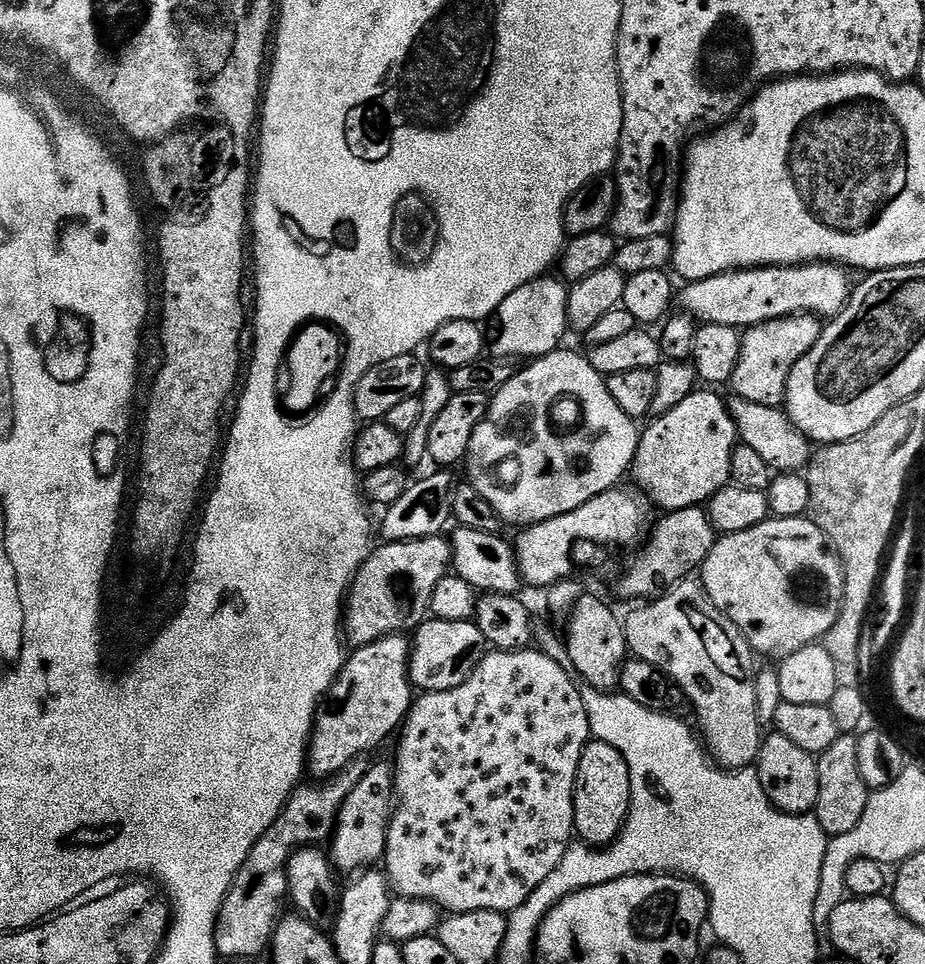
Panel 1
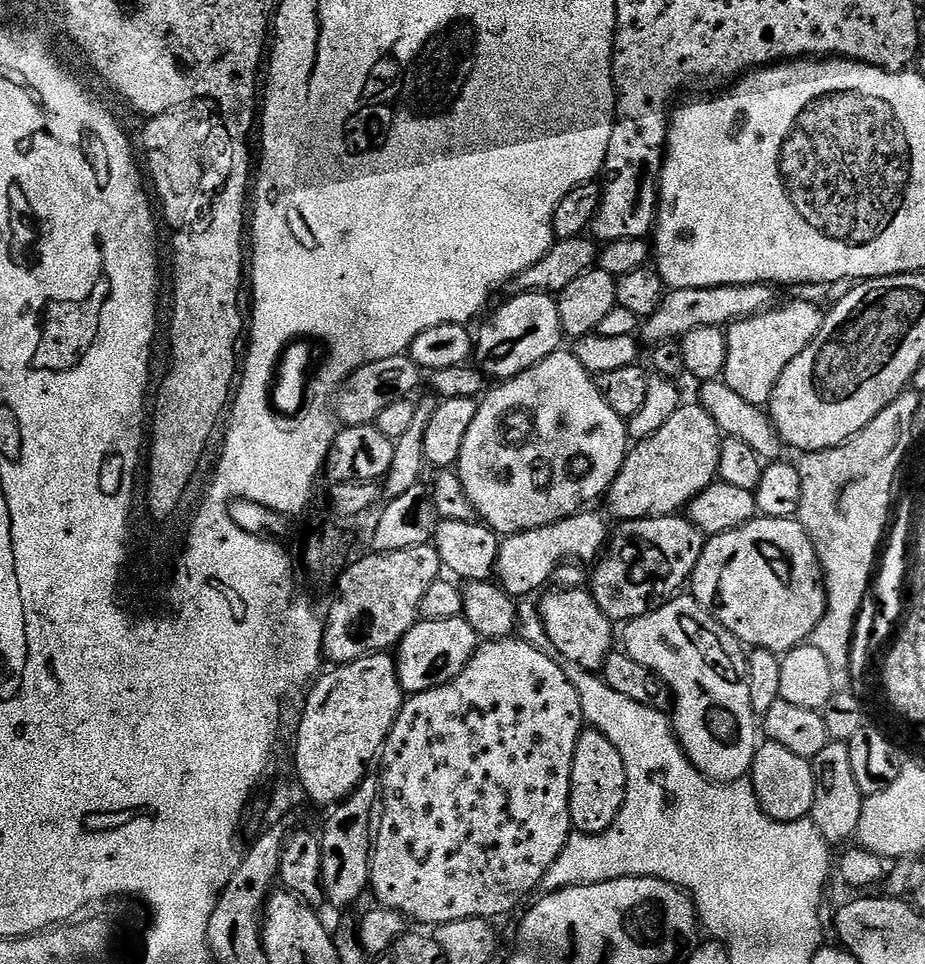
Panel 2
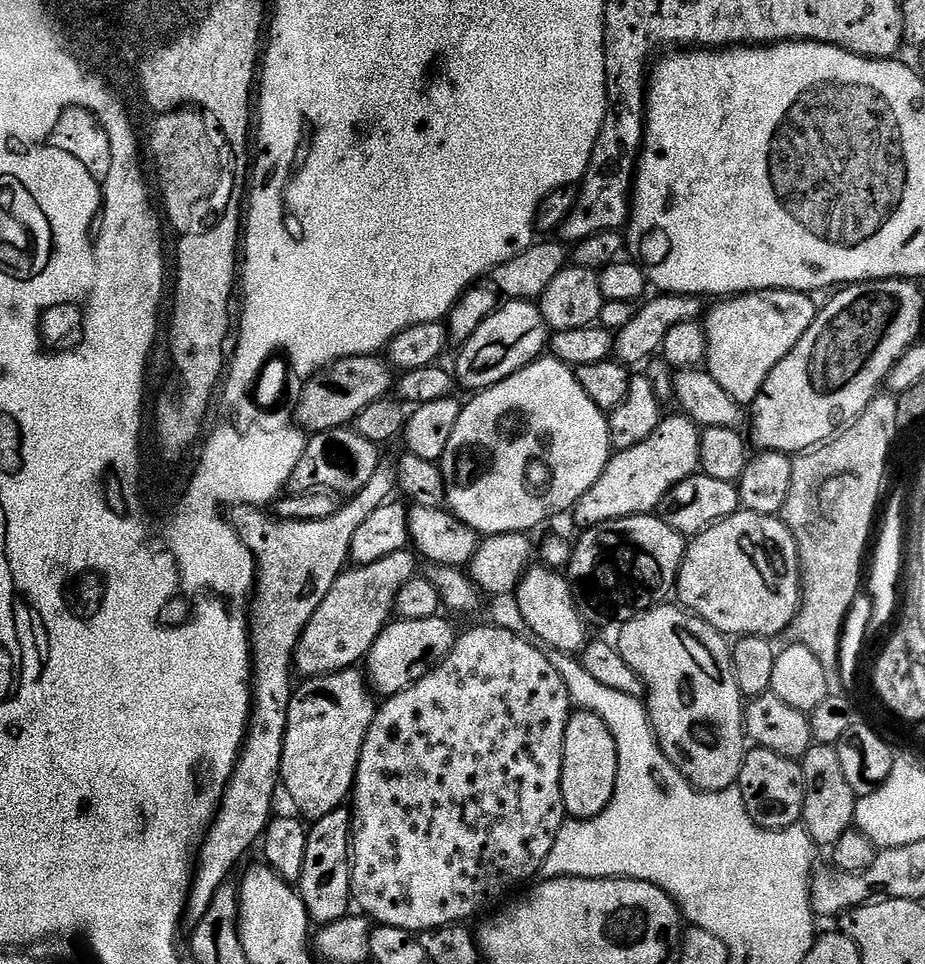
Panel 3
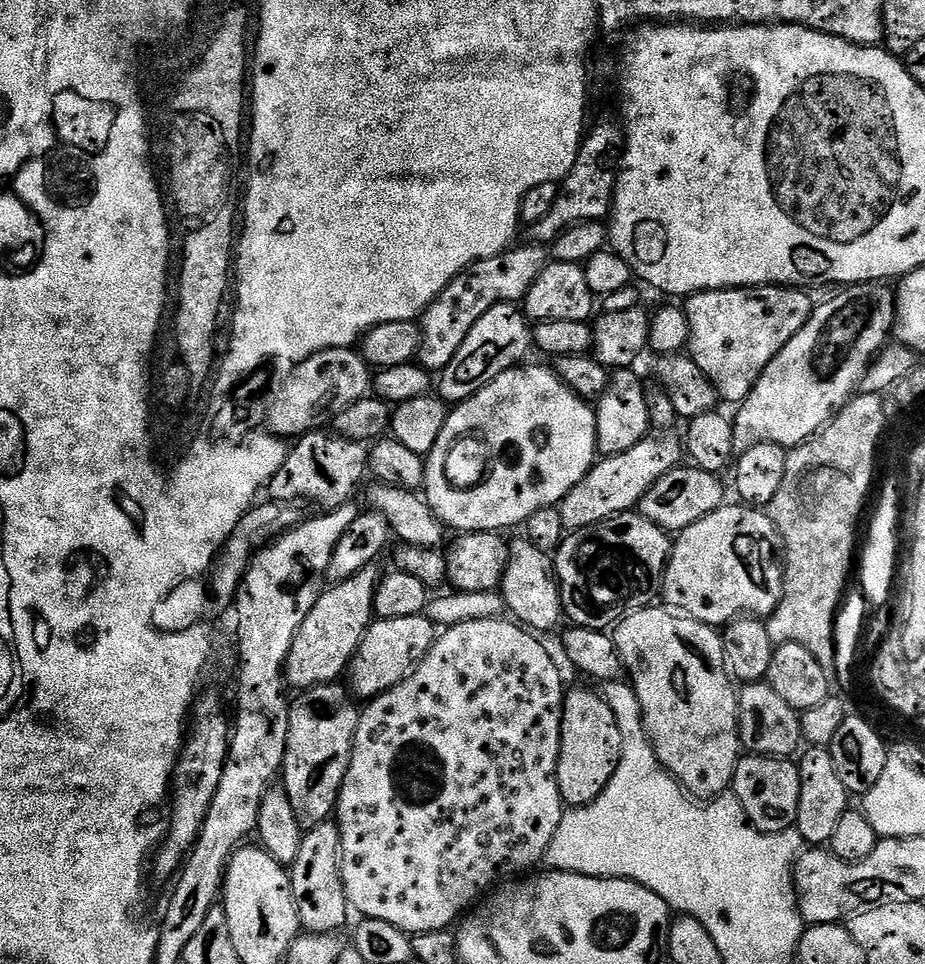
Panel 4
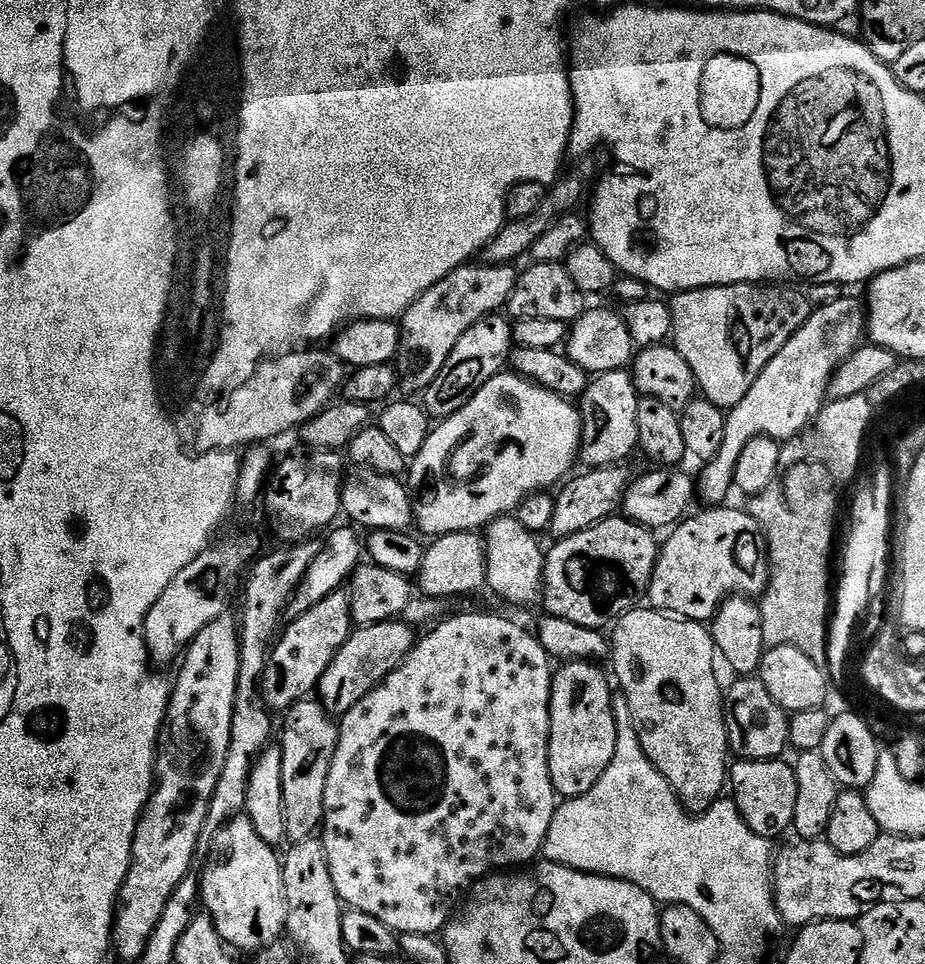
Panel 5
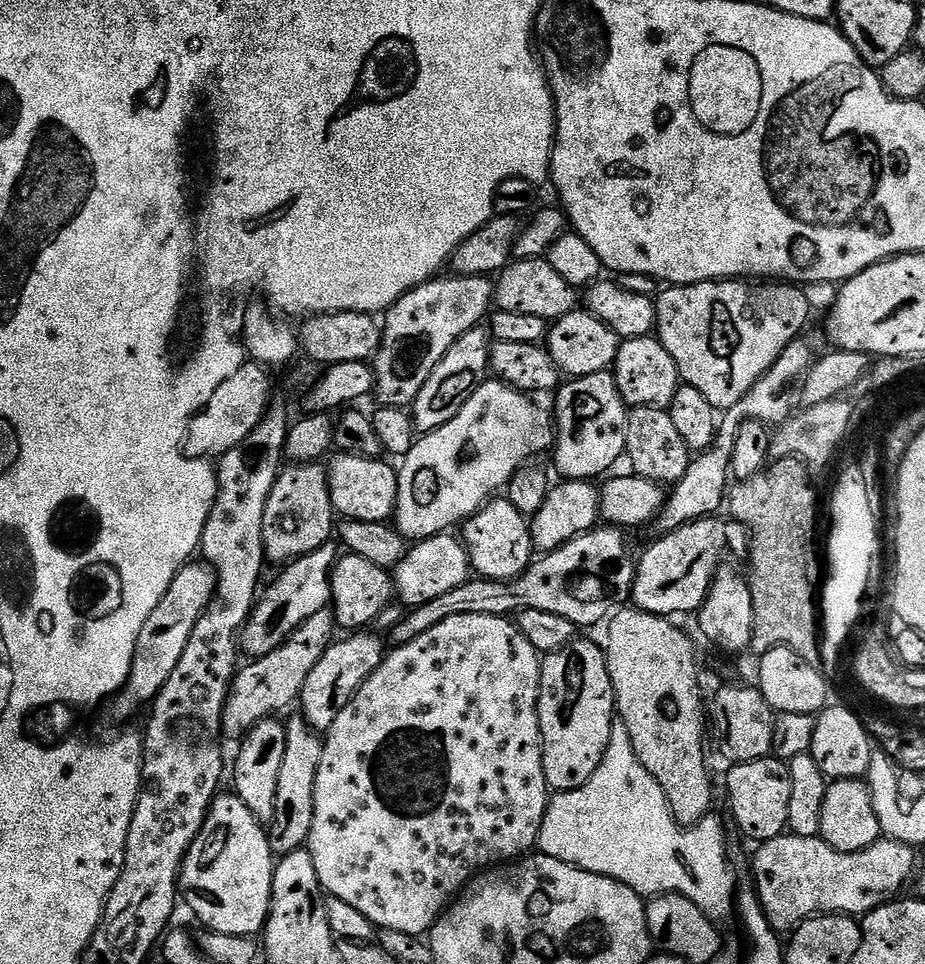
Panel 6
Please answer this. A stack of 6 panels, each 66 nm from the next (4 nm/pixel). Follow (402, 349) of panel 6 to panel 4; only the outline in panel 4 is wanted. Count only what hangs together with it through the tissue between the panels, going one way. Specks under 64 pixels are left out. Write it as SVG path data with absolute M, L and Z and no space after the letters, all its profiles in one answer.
M531 242L525 243L525 245L525 248L516 246L494 258L479 260L477 264L470 265L468 271L463 272L455 280L451 280L446 286L446 290L442 290L442 294L424 311L422 317L422 343L418 360L427 372L440 374L443 371L447 364L451 362L451 359L454 358L454 354L458 353L458 348L462 346L462 342L466 340L470 330L473 330L475 323L491 307L505 302L523 301L525 294L530 290L530 286L534 286L536 279L541 276L550 263L550 252L545 245Z

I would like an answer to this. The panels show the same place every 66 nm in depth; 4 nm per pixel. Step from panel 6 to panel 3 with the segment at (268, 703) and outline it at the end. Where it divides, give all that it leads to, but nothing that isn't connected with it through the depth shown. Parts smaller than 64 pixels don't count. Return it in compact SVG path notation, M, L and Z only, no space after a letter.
M405 550L390 554L378 562L352 566L341 572L334 586L330 586L330 594L322 598L322 606L314 610L310 622L304 627L300 643L296 645L294 653L295 671L299 675L301 672L301 677L311 678L328 676L331 672L341 672L359 665L367 657L368 651L372 649L374 642L382 634L382 630L393 619L396 612L396 599L402 586L406 586L406 582L410 582L417 575L415 559L417 560L417 557L411 551Z

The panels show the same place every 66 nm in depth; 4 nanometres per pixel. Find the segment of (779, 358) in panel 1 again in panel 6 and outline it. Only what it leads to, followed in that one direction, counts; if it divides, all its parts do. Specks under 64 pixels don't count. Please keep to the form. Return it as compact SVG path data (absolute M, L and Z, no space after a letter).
M744 278L707 280L697 284L668 286L655 297L655 335L666 346L670 358L680 371L684 384L694 386L717 410L727 410L756 385L774 366L774 362L787 350L789 344L801 335L813 315L810 302L806 302L804 288L791 282L749 282Z

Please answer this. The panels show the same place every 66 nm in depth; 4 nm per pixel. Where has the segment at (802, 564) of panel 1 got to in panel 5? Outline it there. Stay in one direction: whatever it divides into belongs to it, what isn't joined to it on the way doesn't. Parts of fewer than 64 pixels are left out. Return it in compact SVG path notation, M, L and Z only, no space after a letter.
M708 506L689 515L671 529L668 541L660 544L660 557L656 560L652 581L648 587L647 603L658 612L667 612L685 620L711 621L729 597L743 594L759 597L768 588L768 549L760 523L743 507Z

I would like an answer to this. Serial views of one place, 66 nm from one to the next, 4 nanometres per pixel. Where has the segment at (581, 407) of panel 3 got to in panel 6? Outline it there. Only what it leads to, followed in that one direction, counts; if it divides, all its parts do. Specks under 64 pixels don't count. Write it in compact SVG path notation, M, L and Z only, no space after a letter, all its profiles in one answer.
M488 378L477 389L476 393L470 397L469 401L462 406L462 410L459 410L458 414L454 415L454 418L450 419L450 422L446 422L440 429L434 429L434 431L421 435L417 439L416 443L412 445L412 449L409 450L402 458L404 465L399 465L398 468L398 498L396 499L396 511L394 513L394 527L396 531L403 534L404 539L409 542L419 542L422 540L428 540L431 536L439 536L452 530L452 527L463 525L464 521L468 520L471 516L475 516L489 499L495 497L497 494L503 493L507 489L508 484L511 483L516 472L525 467L529 463L528 460L531 456L536 456L539 452L544 452L553 447L554 444L554 420L551 415L548 416L542 409L536 408L536 404L531 395L519 392L516 388L512 388L509 384L505 384L503 380L499 378Z

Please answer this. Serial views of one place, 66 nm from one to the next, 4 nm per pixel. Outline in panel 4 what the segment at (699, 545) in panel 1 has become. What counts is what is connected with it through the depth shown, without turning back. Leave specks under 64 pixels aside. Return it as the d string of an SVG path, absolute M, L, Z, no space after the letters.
M639 511L623 512L611 520L603 520L589 528L582 528L565 535L564 541L554 553L556 581L560 587L560 601L564 616L572 619L578 628L593 628L599 632L611 629L624 617L657 603L664 586L668 559L672 556L673 541L669 533L654 522L641 516Z

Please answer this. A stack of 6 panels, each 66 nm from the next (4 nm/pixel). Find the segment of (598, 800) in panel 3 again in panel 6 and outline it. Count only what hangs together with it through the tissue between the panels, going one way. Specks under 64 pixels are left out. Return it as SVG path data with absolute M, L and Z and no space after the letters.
M577 638L571 644L557 652L547 653L540 665L540 697L538 698L538 718L540 733L544 743L544 773L549 789L553 793L578 790L594 778L594 770L602 762L606 754L606 746L610 742L612 723L618 719L616 711L616 695L608 673L608 657L605 649L600 648L592 640Z

